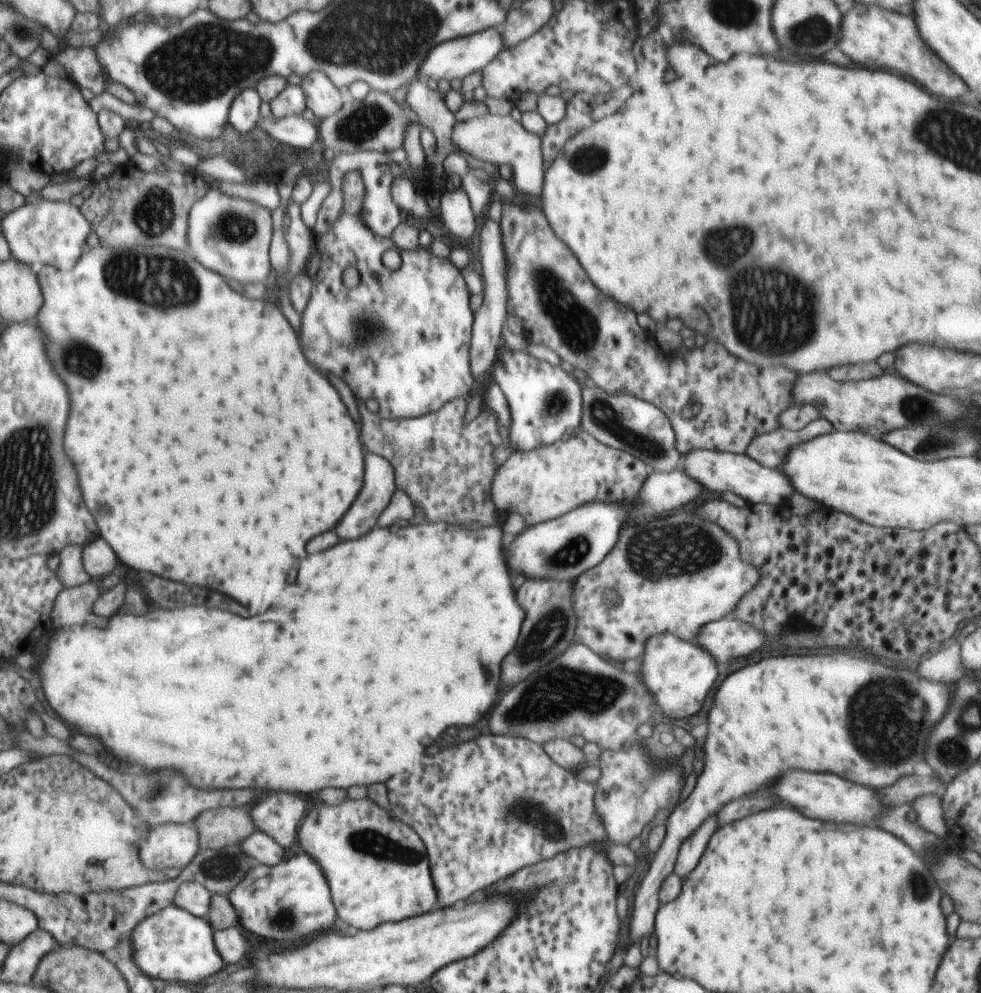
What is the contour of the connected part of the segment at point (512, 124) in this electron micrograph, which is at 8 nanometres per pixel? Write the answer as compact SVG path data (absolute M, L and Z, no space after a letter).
M490 113L483 117L474 117L465 123L455 123L451 136L452 142L460 149L480 160L492 164L509 164L513 170L513 181L519 194L536 201L541 195L543 174L545 173L543 154L541 153L541 138L528 132L521 122L510 115L500 116Z

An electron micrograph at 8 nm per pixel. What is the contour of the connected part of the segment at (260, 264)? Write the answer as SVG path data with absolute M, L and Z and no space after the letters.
M210 189L190 210L192 224L188 226L188 242L206 268L237 280L239 283L266 283L270 274L270 240L272 240L271 210L255 201L222 194Z

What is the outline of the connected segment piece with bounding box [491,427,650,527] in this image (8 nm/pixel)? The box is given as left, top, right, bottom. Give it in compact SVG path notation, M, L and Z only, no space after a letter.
M580 427L579 431L573 432L568 440L560 439L554 444L523 453L514 451L510 458L497 468L493 476L491 499L496 508L523 516L529 527L558 518L591 501L610 503L636 500L639 498L639 488L642 488L648 474L650 474L648 466L643 460L628 454L628 451L607 447Z

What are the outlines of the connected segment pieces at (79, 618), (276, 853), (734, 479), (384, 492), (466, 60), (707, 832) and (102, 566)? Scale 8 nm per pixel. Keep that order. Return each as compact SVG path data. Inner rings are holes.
M90 581L77 587L66 587L58 596L51 616L53 628L70 628L91 624L99 628L108 626L106 616L93 613L94 603L102 594L102 586Z
M258 830L236 845L255 863L268 866L277 865L282 860L285 850L267 834Z
M692 450L684 456L684 472L699 482L703 488L708 488L710 492L734 492L745 498L748 504L758 508L761 505L787 506L789 496L795 492L791 481L778 469L760 466L748 456L740 454Z
M366 454L364 456L364 484L360 490L360 496L356 496L354 504L348 508L348 512L344 514L344 518L340 520L340 524L336 526L336 532L340 536L340 540L350 540L350 538L360 538L362 534L366 534L368 530L374 528L378 516L382 514L382 510L388 506L390 498L397 490L395 483L395 470L393 466L381 456L374 454Z
M486 29L465 37L444 41L427 52L419 66L416 79L426 82L430 80L462 80L468 74L482 70L496 55L504 50L501 34L494 29Z
M710 816L710 820L705 820L688 838L678 850L678 856L673 868L673 873L683 878L692 868L696 868L700 856L706 850L706 844L710 836L718 830L718 820L716 816Z
M100 536L83 547L83 567L91 577L100 578L110 574L116 568L116 562L116 553Z

